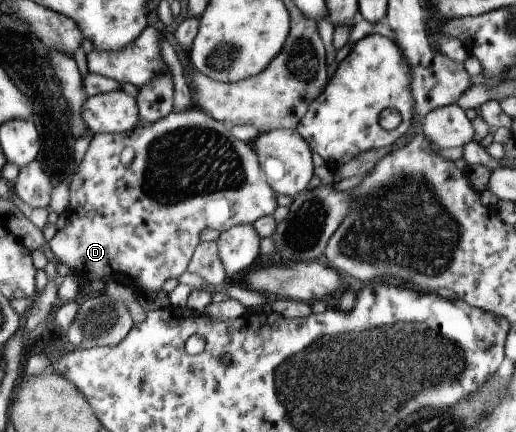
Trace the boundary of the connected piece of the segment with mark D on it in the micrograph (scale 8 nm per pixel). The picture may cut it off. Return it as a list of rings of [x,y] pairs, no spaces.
[[[195,106],[180,110],[180,112],[170,112],[168,116],[156,120],[156,122],[147,122],[140,118],[140,123],[134,130],[122,134],[100,134],[96,133],[90,141],[86,152],[77,167],[75,174],[69,186],[69,206],[72,216],[69,219],[69,225],[64,230],[59,230],[48,241],[50,250],[54,253],[55,258],[62,264],[69,266],[75,276],[84,276],[86,280],[114,280],[123,286],[130,288],[140,288],[146,292],[162,291],[164,282],[168,278],[177,278],[187,271],[188,264],[199,245],[201,239],[200,233],[205,228],[211,228],[222,233],[240,224],[252,224],[259,218],[274,214],[277,208],[277,194],[268,186],[265,174],[260,168],[258,156],[252,150],[250,143],[234,137],[230,127],[210,118],[204,111]]]

